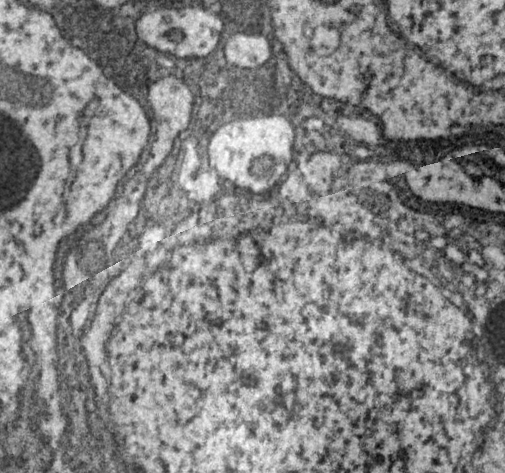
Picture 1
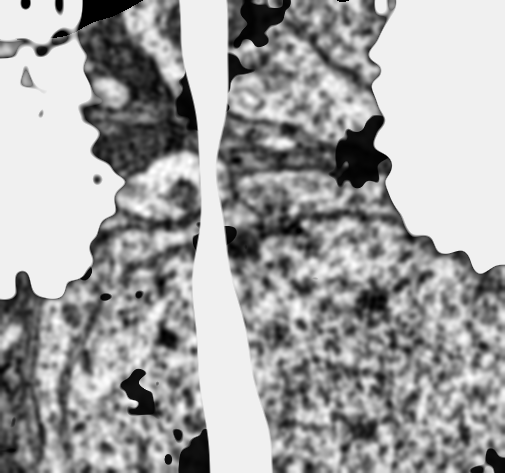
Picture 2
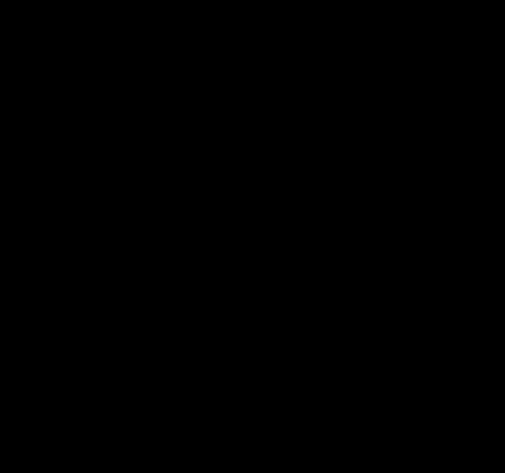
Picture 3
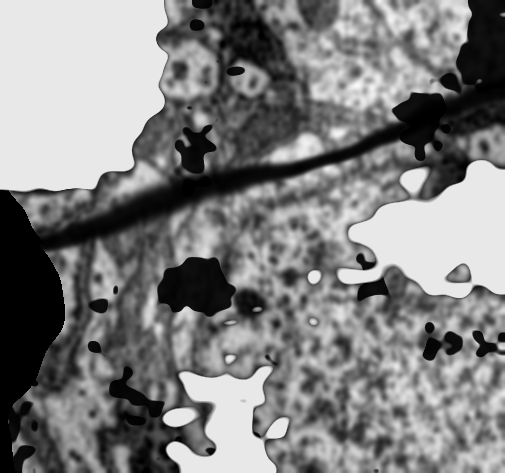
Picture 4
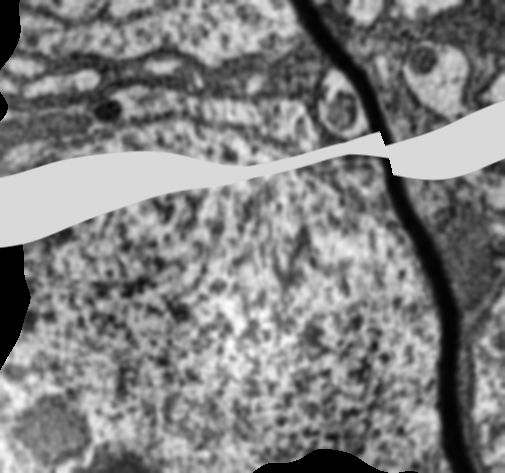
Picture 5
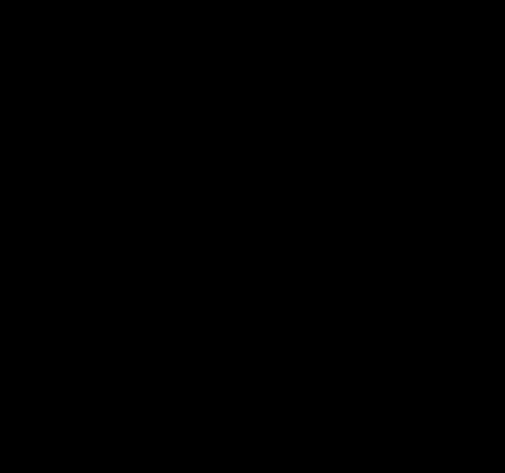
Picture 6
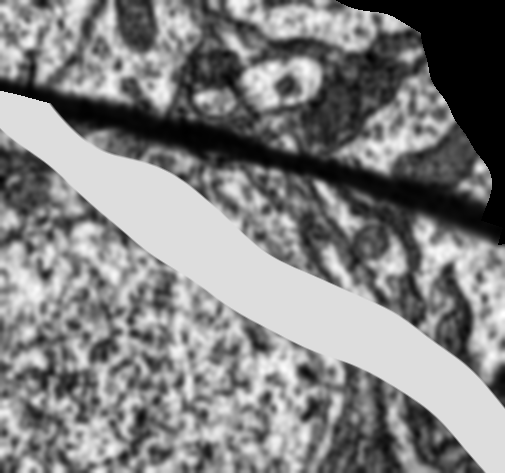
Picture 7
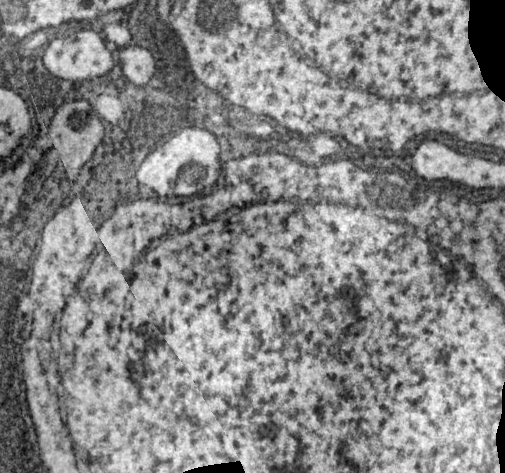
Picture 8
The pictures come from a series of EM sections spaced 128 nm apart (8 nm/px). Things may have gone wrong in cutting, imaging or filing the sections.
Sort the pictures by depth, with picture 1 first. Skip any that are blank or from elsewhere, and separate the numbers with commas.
1, 7, 4, 2, 8, 5

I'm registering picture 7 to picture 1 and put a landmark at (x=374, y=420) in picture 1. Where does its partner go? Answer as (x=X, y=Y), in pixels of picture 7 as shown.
(x=36, y=441)

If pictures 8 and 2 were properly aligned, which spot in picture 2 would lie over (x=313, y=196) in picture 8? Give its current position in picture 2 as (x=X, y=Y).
(x=345, y=207)

